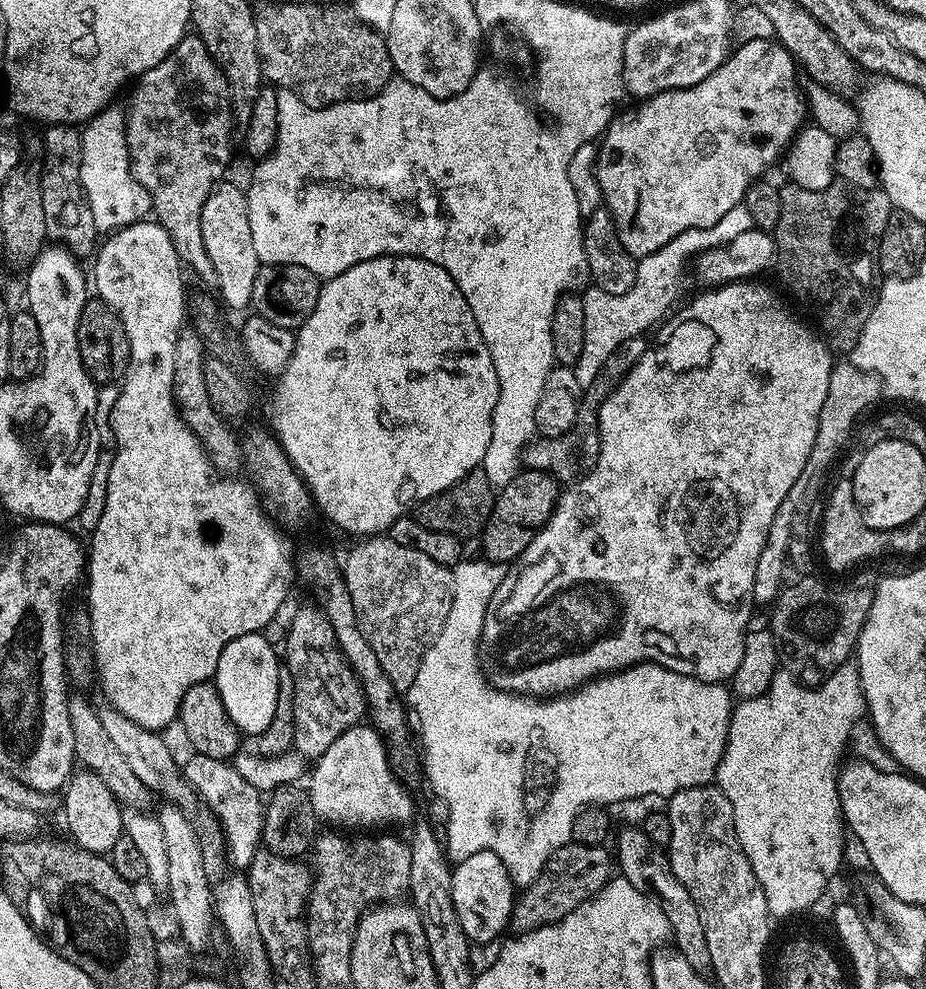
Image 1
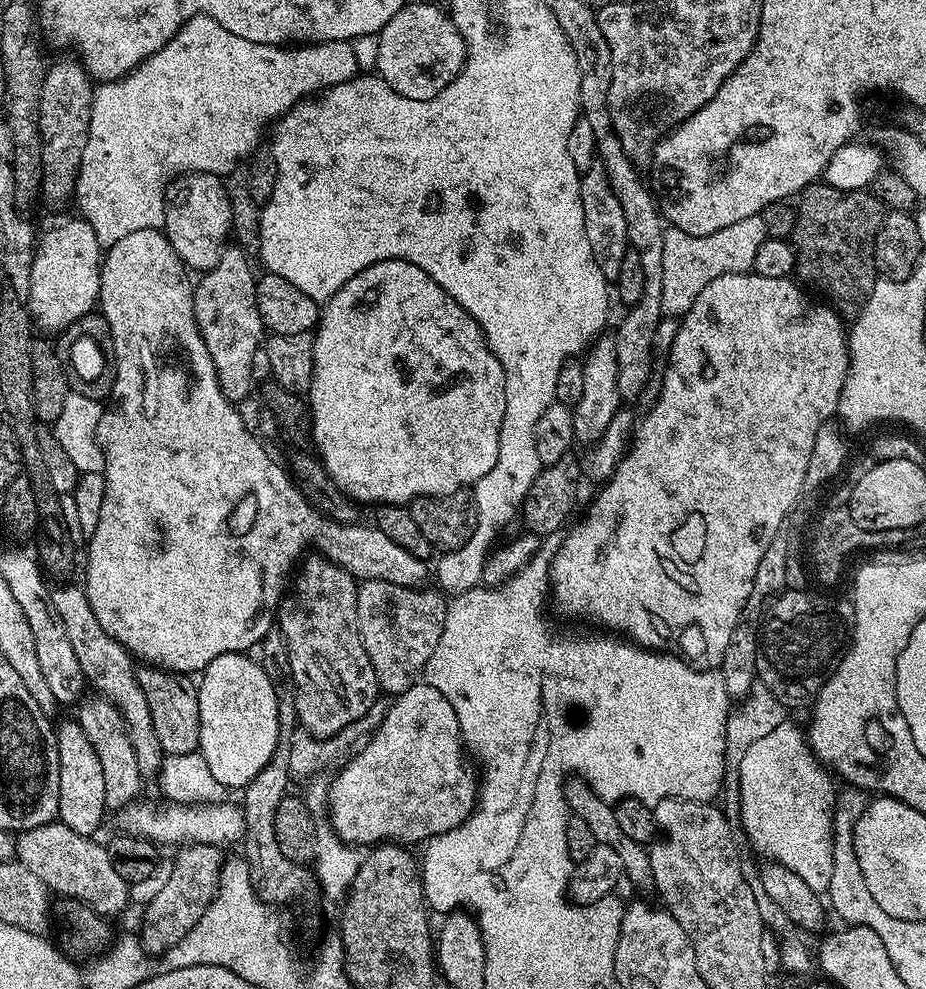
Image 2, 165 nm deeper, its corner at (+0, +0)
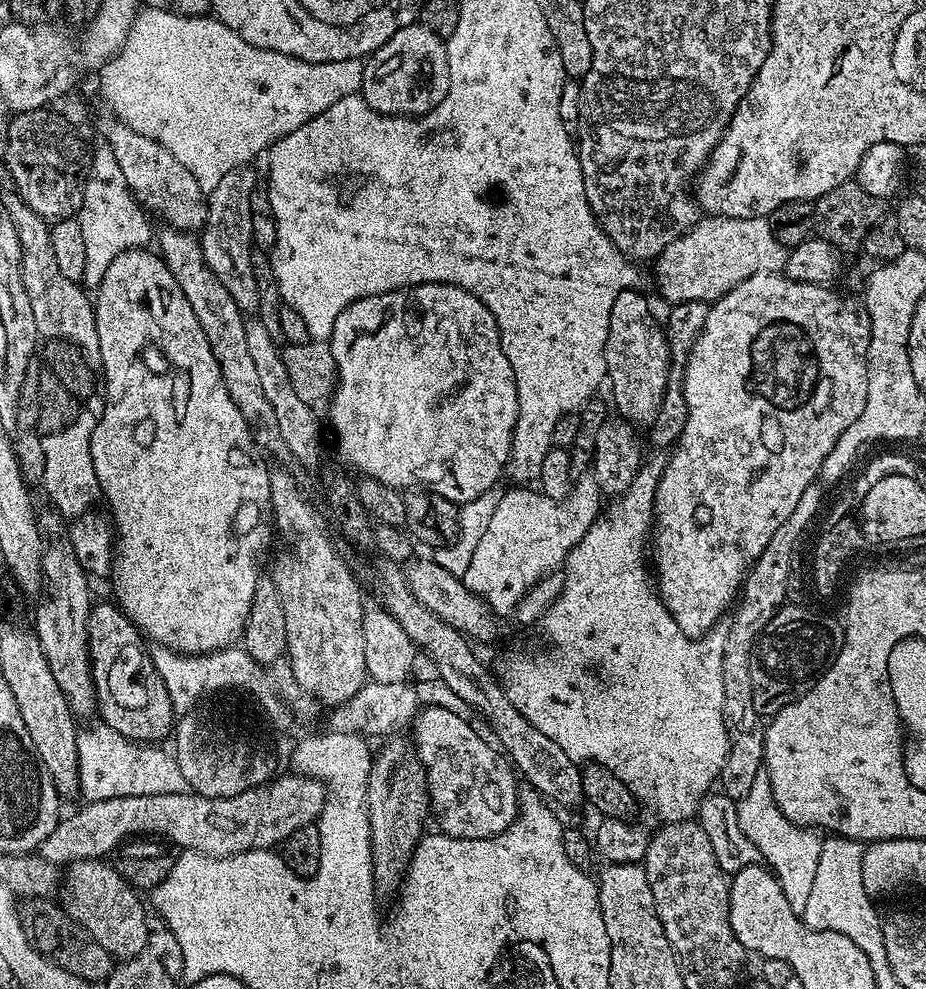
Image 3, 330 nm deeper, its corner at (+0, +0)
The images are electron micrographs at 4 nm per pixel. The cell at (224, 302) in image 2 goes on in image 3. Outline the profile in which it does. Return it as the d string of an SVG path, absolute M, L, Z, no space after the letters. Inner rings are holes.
M245 166L222 174L218 186L207 193L208 213L204 227L199 233L200 249L206 258L206 266L214 270L218 282L230 290L230 298L244 314L255 313L258 306L258 282L254 282L254 269L250 267L252 247L252 227L250 226L250 198L256 192L255 167Z

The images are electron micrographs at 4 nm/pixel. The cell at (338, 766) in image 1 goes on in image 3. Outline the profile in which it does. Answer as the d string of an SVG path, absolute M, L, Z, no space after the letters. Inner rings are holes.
M425 707L411 721L410 739L428 776L428 803L434 820L436 816L440 823L439 831L454 838L481 840L502 834L516 820L520 811L520 788L516 784L518 773L508 757L499 747L488 745L472 726L448 710Z

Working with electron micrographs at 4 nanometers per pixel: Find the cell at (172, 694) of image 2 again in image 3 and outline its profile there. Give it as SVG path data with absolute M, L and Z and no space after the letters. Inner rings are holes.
M93 603L88 614L88 658L92 661L92 685L96 688L98 716L108 727L122 734L127 740L137 742L160 742L164 735L174 728L174 713L170 694L152 664L151 655L140 645L140 630L120 611L115 603Z

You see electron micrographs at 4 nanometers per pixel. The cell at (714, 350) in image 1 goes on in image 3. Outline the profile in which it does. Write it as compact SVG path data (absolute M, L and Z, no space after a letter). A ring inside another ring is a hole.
M763 272L754 278L746 278L746 282L742 282L738 286L734 286L734 290L730 290L726 295L721 296L708 309L708 317L706 318L706 326L702 326L702 334L698 334L698 342L694 342L694 350L690 354L690 358L686 362L686 370L684 371L684 382L682 391L684 393L684 403L688 406L686 414L686 430L682 430L679 440L676 441L671 449L672 461L663 465L660 481L656 487L656 507L654 509L654 548L656 544L656 568L654 564L654 572L660 575L660 584L658 580L658 595L660 600L666 606L666 610L674 618L674 622L678 622L678 626L682 631L693 638L699 638L711 628L717 627L721 623L720 615L724 611L733 607L734 601L737 599L738 593L741 591L744 577L748 574L748 569L753 560L762 554L762 550L766 550L766 546L770 543L770 538L774 538L778 526L782 526L782 522L786 522L786 518L790 518L790 513L794 511L794 506L798 506L798 502L802 501L803 492L814 483L818 475L824 471L824 464L832 455L834 446L838 442L838 438L842 434L842 430L846 430L846 426L850 426L862 414L862 410L866 406L866 394L868 393L868 351L870 350L870 318L868 312L859 303L856 304L848 296L839 296L836 292L831 292L832 288L822 284L807 284L806 282L792 281L783 274L773 274Z

